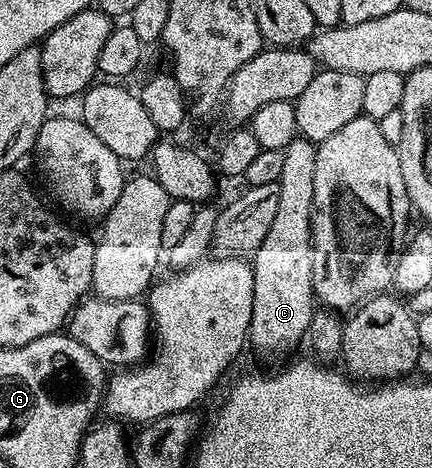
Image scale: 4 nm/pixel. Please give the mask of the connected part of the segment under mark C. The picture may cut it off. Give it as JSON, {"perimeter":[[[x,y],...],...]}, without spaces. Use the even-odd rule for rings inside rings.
{"perimeter":[[[296,137],[283,150],[283,170],[278,186],[279,202],[275,218],[260,247],[252,255],[253,295],[249,344],[260,353],[286,353],[308,334],[316,310],[313,245],[311,243],[311,207],[315,199],[317,146],[315,142]]]}

